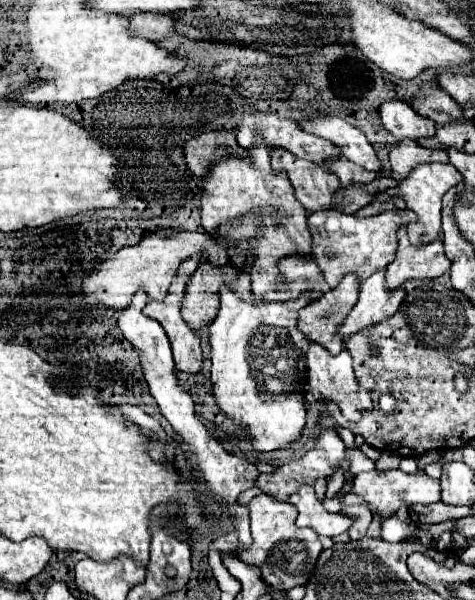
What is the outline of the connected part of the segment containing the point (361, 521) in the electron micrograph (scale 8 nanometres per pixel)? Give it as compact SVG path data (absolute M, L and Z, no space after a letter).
M357 504L357 506L347 506L341 510L343 514L347 514L349 518L355 518L355 526L357 530L349 530L349 536L351 540L359 540L365 536L371 520L373 520L373 514L369 512L369 508L365 504Z

